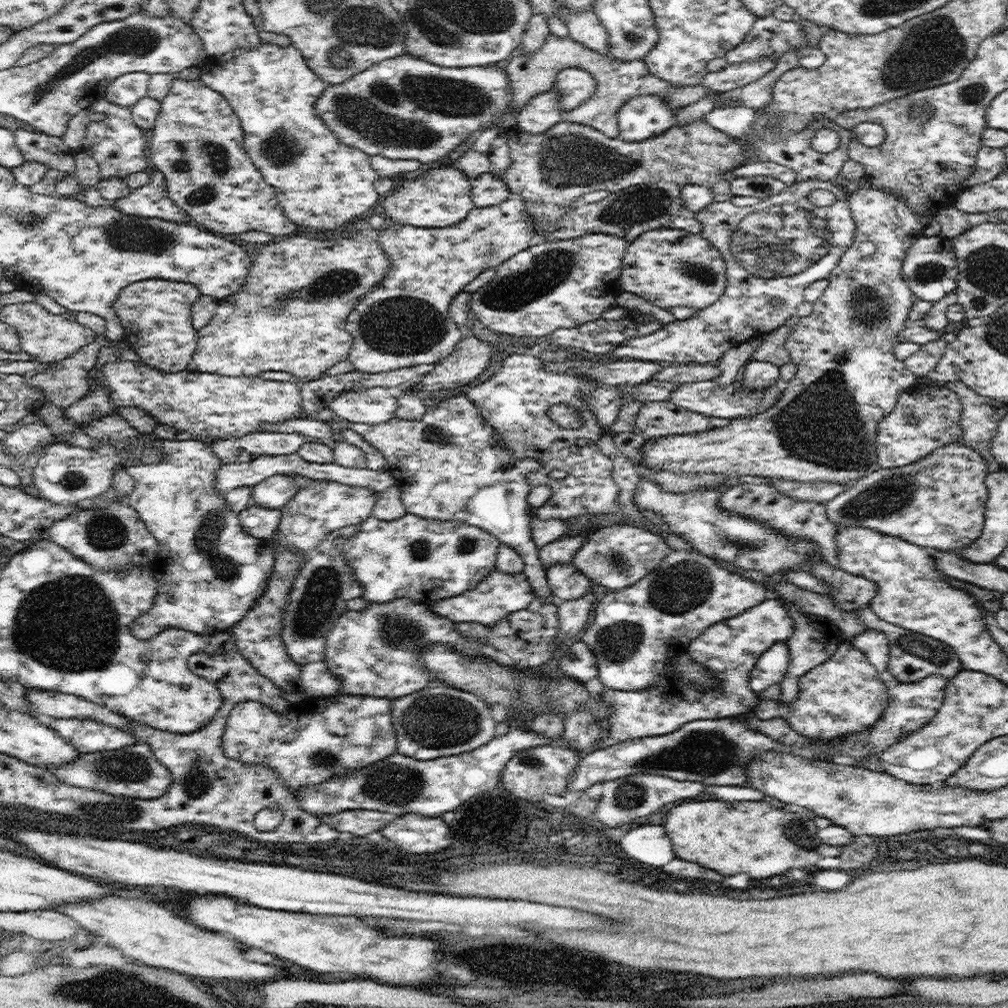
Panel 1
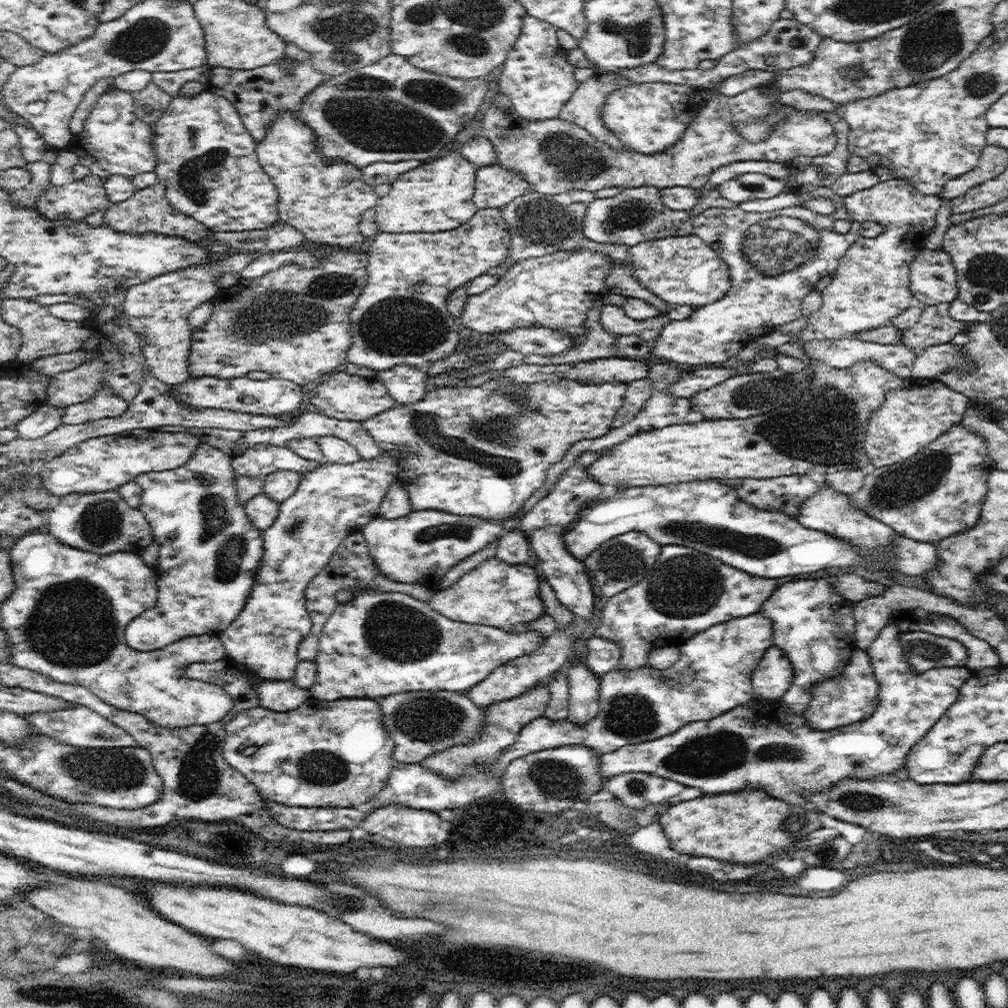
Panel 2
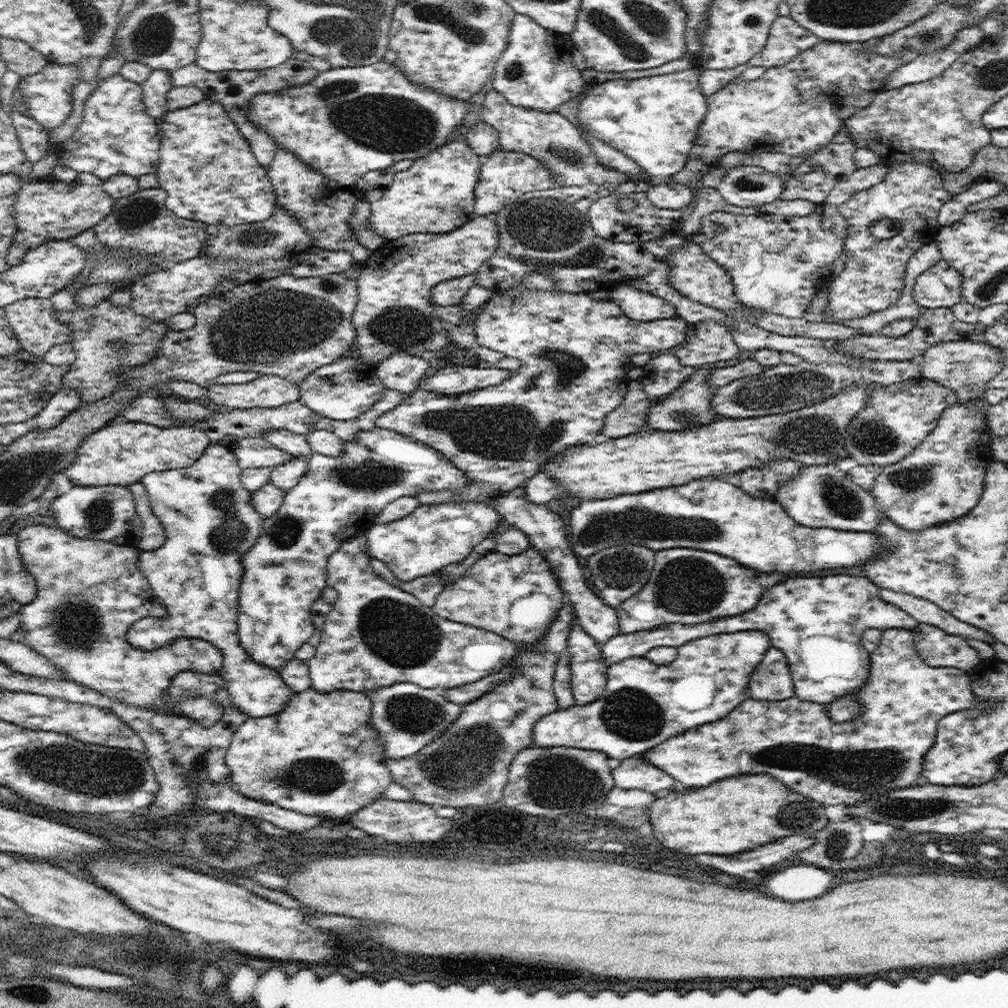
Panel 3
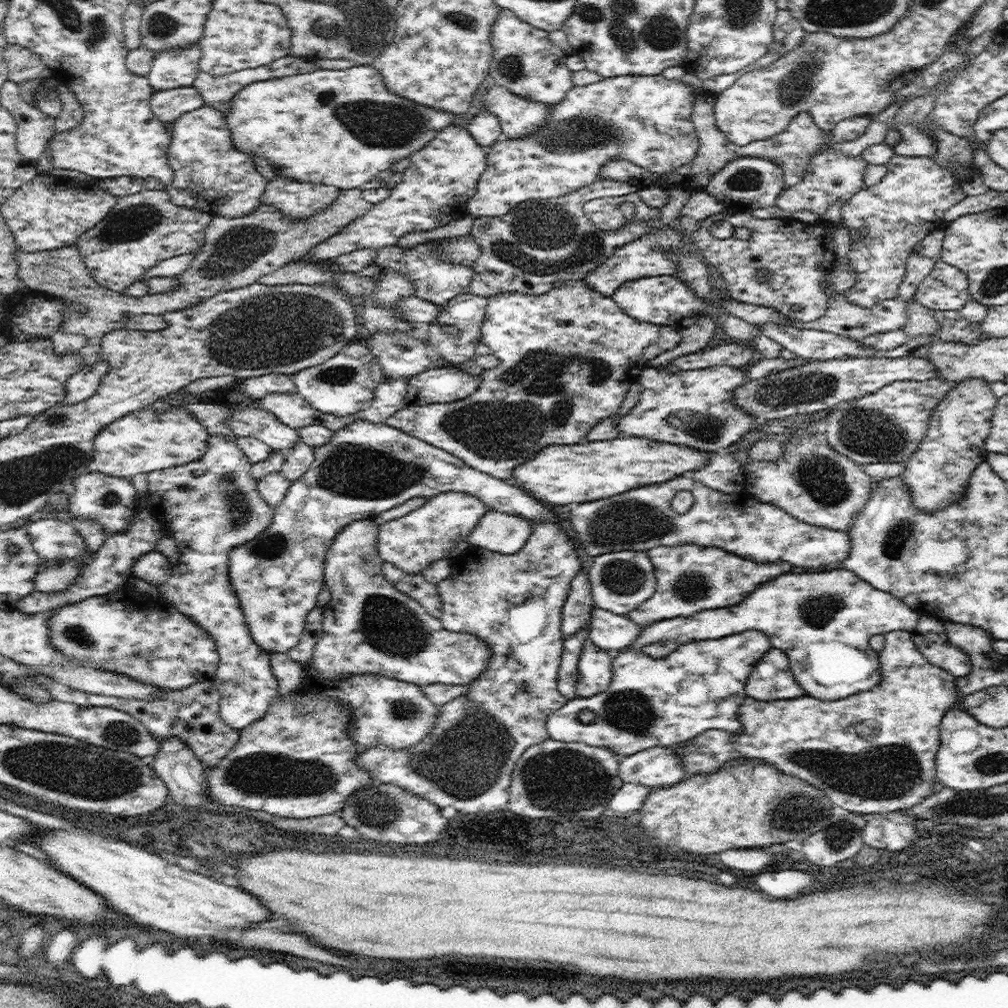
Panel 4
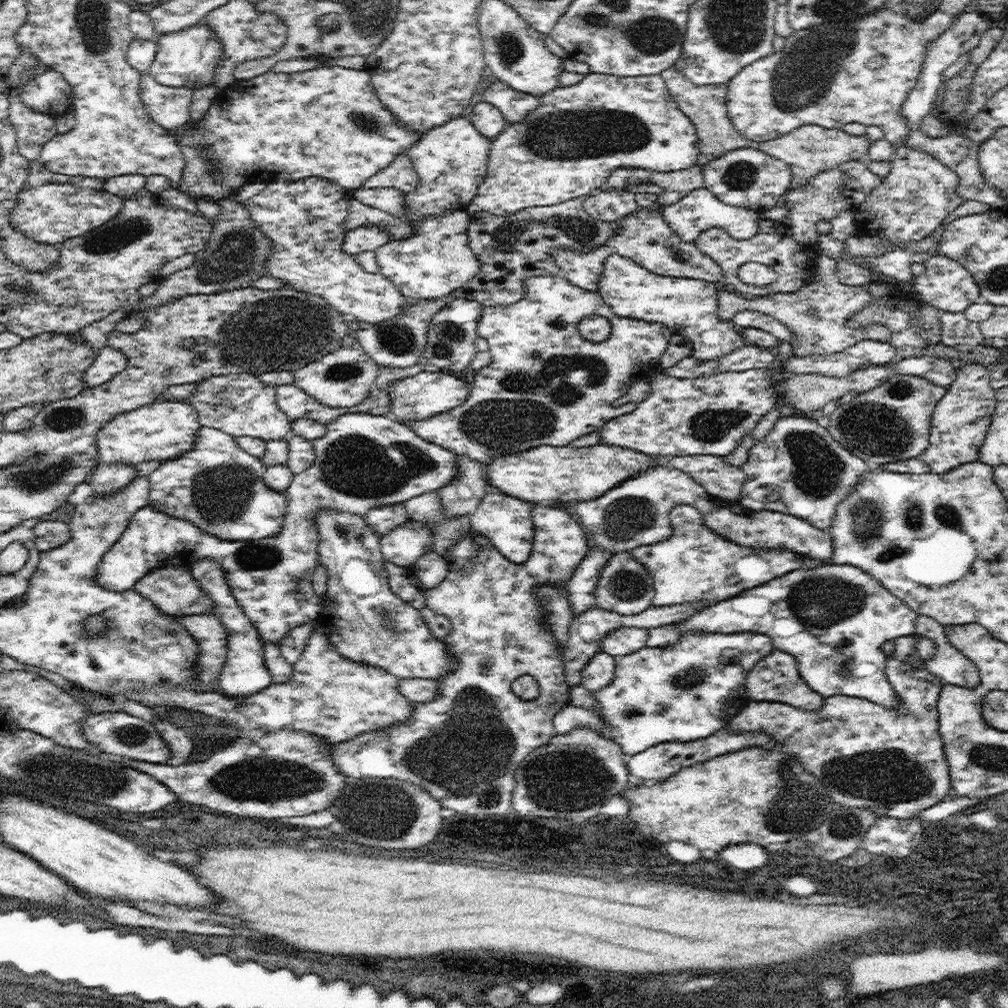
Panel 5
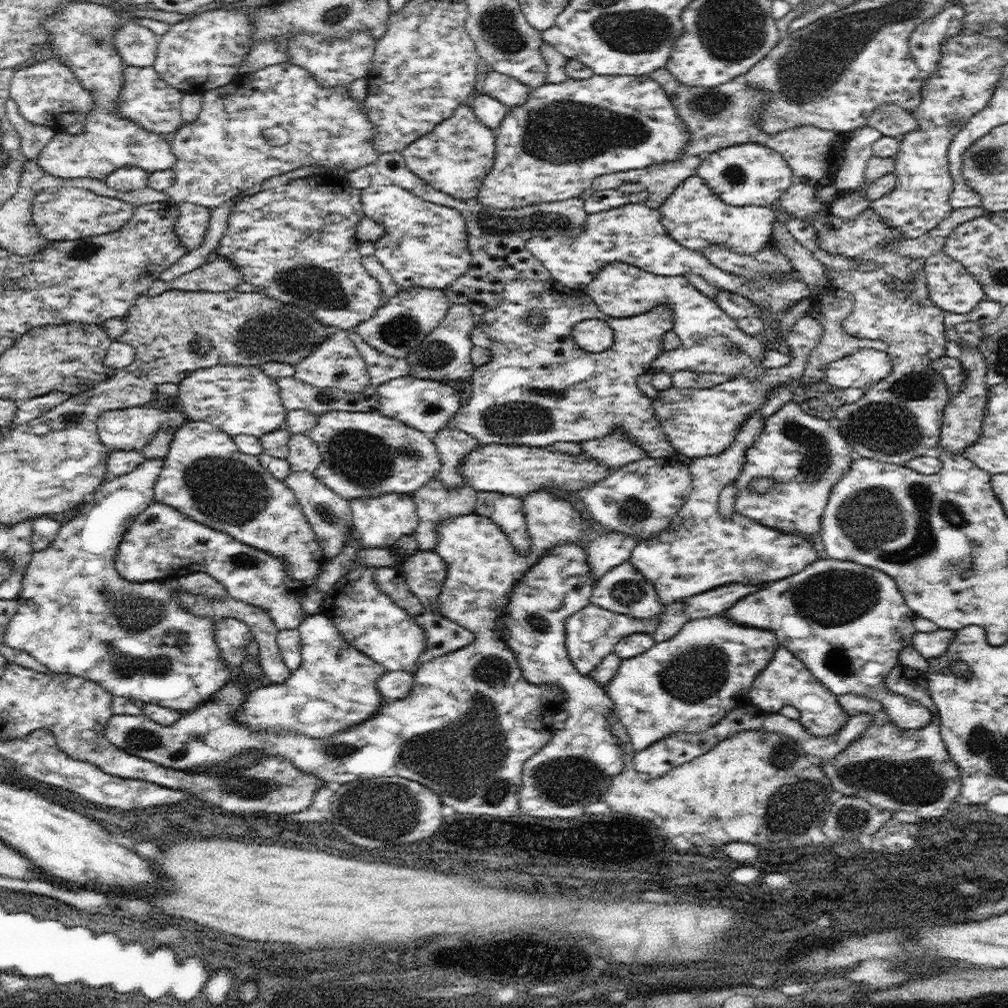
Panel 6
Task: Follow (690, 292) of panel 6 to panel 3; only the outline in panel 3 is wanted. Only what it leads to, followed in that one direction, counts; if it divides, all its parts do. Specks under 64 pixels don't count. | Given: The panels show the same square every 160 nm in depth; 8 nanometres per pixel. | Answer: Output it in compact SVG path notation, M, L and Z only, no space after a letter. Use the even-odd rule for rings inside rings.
M619 286L611 292L611 300L632 320L650 321L678 316L677 310L667 300L639 288Z

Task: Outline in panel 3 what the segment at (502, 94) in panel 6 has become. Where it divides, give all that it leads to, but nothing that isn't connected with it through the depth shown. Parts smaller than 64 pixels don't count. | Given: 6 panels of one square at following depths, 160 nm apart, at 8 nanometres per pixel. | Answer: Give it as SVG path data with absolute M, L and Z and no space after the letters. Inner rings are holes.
M497 90L486 91L478 121L492 126L499 136L499 146L505 151L523 152L544 163L553 174L553 179L562 186L601 185L604 183L648 182L649 176L643 170L641 174L626 174L613 168L606 168L594 154L587 139L577 129L576 123L570 122L557 110L542 112L510 104Z

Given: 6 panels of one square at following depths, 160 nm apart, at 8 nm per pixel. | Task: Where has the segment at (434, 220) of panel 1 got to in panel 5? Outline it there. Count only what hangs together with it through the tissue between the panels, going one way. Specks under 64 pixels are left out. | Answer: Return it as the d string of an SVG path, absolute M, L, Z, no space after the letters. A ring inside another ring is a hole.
M462 115L422 134L422 138L407 152L417 170L419 185L414 194L405 195L407 214L402 220L409 224L444 211L465 209L487 175L491 142L474 128L469 117ZM378 225L359 226L354 230L348 230L342 248L344 252L357 255L367 249L378 250L384 243L392 240L391 234L385 228Z

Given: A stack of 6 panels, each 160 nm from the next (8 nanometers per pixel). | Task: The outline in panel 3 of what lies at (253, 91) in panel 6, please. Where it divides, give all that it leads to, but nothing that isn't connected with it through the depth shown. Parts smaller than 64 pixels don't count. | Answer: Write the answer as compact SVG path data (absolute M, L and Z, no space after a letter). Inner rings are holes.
M382 60L372 65L332 67L326 72L319 72L308 84L253 96L249 104L249 121L266 131L277 148L291 150L314 170L340 186L352 188L361 176L371 170L384 170L399 160L428 156L434 149L446 144L450 133L462 124L464 114L470 112L472 101L456 100L437 90L423 88L411 82L398 67Z

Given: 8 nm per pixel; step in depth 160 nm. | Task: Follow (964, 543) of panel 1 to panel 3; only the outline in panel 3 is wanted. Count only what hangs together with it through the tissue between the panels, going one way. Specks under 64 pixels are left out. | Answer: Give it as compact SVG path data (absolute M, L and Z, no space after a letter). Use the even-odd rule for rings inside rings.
M976 399L971 405L956 403L945 408L936 428L908 456L894 464L882 466L881 473L870 490L881 513L888 515L900 528L911 531L923 531L967 515L980 502L984 492L986 467L995 460L991 451L991 431L987 418L983 415L990 405L986 399Z

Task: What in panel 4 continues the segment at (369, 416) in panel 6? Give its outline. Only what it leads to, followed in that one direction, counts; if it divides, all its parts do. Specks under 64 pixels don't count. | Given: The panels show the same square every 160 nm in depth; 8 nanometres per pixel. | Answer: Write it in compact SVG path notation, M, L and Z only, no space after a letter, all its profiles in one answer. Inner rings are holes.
M358 419L342 428L339 428L332 437L332 440L328 444L323 444L319 447L313 448L315 459L314 462L308 467L308 470L304 473L301 478L292 482L286 496L280 502L280 505L274 509L274 515L270 526L266 530L262 531L258 537L246 542L246 544L240 544L238 548L234 548L229 552L229 577L230 582L235 588L236 594L238 595L239 602L241 604L242 612L244 612L245 621L248 625L250 634L254 639L254 642L258 644L263 651L268 654L275 652L287 653L292 647L295 647L300 642L302 633L305 629L305 622L308 614L314 610L318 602L318 594L320 589L324 586L325 577L325 554L330 544L334 542L334 538L338 536L340 532L347 524L357 520L373 519L376 515L380 515L382 512L386 512L405 501L414 498L426 498L434 499L444 493L454 492L458 494L466 493L476 496L481 502L486 505L489 510L496 510L496 512L504 512L504 514L512 514L514 516L526 517L531 520L533 526L542 519L550 519L551 521L559 522L558 518L549 511L540 500L534 499L530 493L526 493L522 487L512 486L510 482L506 480L498 480L490 474L476 470L469 464L466 464L461 458L454 456L452 453L445 451L443 448L435 447L433 444L428 444L425 440L420 440L418 437L412 436L410 433L402 432L399 428L384 423L373 423L369 420ZM142 510L140 514L129 522L125 531L107 536L102 547L96 551L91 560L81 568L80 574L75 581L62 592L30 592L18 603L18 611L30 615L56 610L64 605L83 601L84 599L102 596L120 588L133 574L137 560L147 552L156 549L156 543L168 533L167 526L159 521L149 510Z

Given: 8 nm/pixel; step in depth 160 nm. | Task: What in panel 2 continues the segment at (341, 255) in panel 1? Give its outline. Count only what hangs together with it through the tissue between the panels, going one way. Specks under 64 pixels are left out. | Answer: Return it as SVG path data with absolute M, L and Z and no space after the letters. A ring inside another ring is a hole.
M318 246L316 250L307 250L303 247L299 247L298 251L312 251L314 254L317 254L319 256L320 264L316 268L302 268L299 264L296 264L294 262L291 262L290 264L285 264L284 266L281 266L278 268L278 270L274 270L274 272L270 272L266 274L265 276L262 276L260 278L254 278L254 279L244 279L241 278L241 280L236 283L233 287L228 288L227 290L219 291L212 299L211 302L213 303L213 309L212 314L209 318L209 320L203 325L203 327L193 328L192 333L192 344L190 345L190 354L188 359L188 368L190 371L190 376L192 378L198 378L200 376L214 376L222 379L231 379L236 377L246 377L248 372L254 372L254 370L263 370L264 372L268 372L268 374L272 374L273 377L276 377L278 379L286 379L291 380L292 382L295 382L296 384L299 384L300 386L304 386L305 384L308 384L308 382L312 382L313 380L316 380L316 378L320 378L320 376L327 376L328 374L331 374L335 370L339 370L343 368L343 365L347 362L347 354L349 351L349 348L351 347L351 344L353 343L352 333L351 333L351 320L350 320L350 314L352 307L354 304L356 304L356 300L358 300L358 297L362 294L362 291L364 290L364 287L366 286L366 270L367 264L368 264L368 255L369 251L367 250L367 246L363 247L363 249L354 250L352 248L341 248L337 246Z

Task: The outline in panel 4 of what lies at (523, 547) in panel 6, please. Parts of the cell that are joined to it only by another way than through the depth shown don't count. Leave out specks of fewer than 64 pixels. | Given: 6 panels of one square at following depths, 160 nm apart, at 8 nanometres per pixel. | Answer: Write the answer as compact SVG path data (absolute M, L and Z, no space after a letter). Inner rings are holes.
M489 510L470 533L469 545L500 554L516 554L530 539L531 520L526 517Z

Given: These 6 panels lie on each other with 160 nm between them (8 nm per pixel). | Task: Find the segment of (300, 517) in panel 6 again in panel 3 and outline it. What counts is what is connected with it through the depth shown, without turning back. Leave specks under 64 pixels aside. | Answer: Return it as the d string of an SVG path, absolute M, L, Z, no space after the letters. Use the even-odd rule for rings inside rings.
M212 444L204 451L204 454L190 466L184 468L175 468L174 470L168 471L156 471L149 472L147 476L144 476L140 481L146 491L148 492L150 508L152 508L152 513L156 515L165 530L166 543L162 547L156 550L140 550L138 555L138 568L142 571L142 574L147 577L147 581L151 586L151 589L155 592L155 595L161 599L164 603L168 615L166 617L144 617L137 620L129 630L126 635L126 640L135 647L142 650L160 650L165 644L170 644L174 639L178 637L194 637L200 638L202 640L207 640L214 644L216 648L222 651L223 663L216 670L219 675L226 681L227 691L231 694L230 698L233 704L243 712L247 714L250 718L260 718L262 716L270 716L278 714L286 706L287 700L290 700L291 696L294 696L291 690L284 682L284 679L280 676L280 673L273 668L268 668L266 665L255 661L247 652L246 649L240 644L238 636L238 612L240 610L239 606L239 586L241 583L241 578L243 577L243 566L242 566L242 556L256 544L258 538L260 537L260 531L263 522L266 518L259 515L252 504L252 497L250 492L243 488L241 476L243 468L239 465L237 456L234 450L226 448L220 444Z

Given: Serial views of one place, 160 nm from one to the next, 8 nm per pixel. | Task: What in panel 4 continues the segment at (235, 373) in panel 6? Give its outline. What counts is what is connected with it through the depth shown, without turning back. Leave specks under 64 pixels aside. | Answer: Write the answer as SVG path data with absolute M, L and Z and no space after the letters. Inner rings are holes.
M238 381L231 386L218 388L215 391L214 398L204 399L203 402L215 402L233 410L233 413L225 423L236 437L254 437L271 446L274 451L287 452L290 447L293 447L298 442L299 432L295 428L290 428L287 424L284 424L277 416L274 416L266 409L257 407L255 403L258 403L258 400L252 400L244 393L241 393L242 385L243 383Z

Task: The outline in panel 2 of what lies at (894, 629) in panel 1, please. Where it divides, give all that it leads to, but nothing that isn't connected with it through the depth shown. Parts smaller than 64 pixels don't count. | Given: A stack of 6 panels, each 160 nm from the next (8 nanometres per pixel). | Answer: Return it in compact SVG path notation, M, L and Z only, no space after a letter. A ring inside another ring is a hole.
M922 631L901 632L899 639L915 673L940 667L966 667L968 662L968 649L959 640Z

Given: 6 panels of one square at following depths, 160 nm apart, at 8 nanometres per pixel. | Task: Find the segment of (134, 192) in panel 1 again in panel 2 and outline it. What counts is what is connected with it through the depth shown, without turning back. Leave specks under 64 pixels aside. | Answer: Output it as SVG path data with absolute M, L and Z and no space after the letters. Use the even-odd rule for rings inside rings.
M156 183L137 191L124 200L124 202L112 202L109 200L104 210L104 222L108 228L114 232L125 232L126 234L148 234L157 232L164 236L179 236L186 240L194 242L210 241L210 230L198 220L180 214L165 197L165 186L162 183Z

